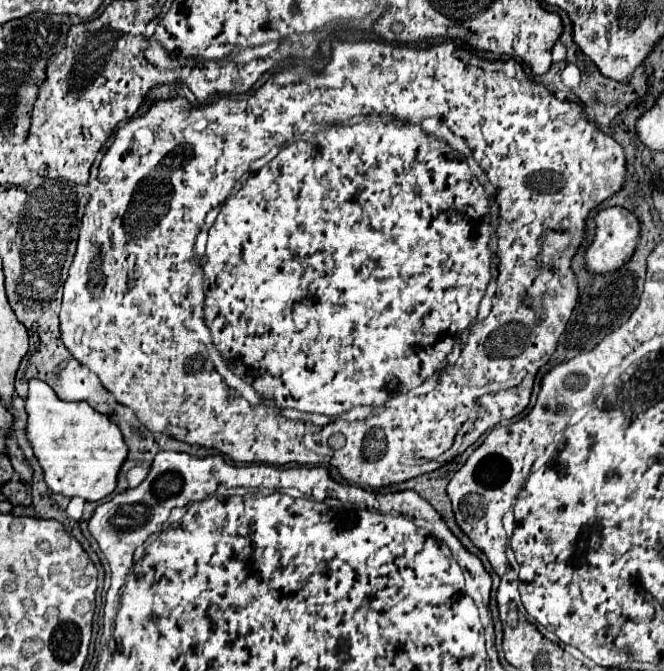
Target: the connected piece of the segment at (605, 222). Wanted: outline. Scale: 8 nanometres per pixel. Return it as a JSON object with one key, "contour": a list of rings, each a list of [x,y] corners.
{"contour":[[[610,206],[610,208],[598,210],[594,216],[594,222],[596,222],[594,238],[584,254],[586,272],[590,274],[616,272],[618,268],[622,268],[622,264],[626,264],[626,260],[630,260],[630,256],[634,256],[634,248],[638,246],[638,236],[640,236],[640,220],[638,216],[634,216],[634,212],[622,206]]]}

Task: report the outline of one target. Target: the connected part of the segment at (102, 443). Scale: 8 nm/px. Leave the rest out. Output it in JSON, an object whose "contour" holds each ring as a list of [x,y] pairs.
{"contour":[[[32,378],[28,386],[26,438],[44,470],[48,490],[68,498],[80,496],[90,502],[98,502],[108,496],[116,488],[118,470],[128,454],[120,428],[84,400],[60,400],[54,390],[38,378]]]}

